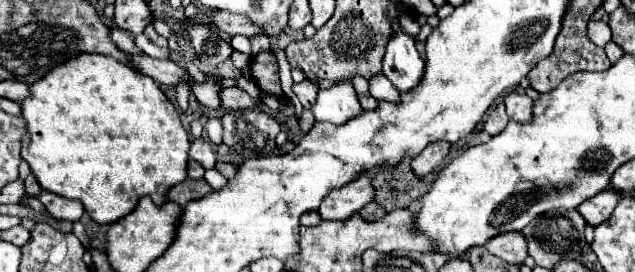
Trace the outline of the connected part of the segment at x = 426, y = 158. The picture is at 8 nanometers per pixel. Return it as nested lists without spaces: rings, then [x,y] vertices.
[[[440,141],[440,143],[432,143],[428,145],[420,157],[416,157],[416,161],[412,161],[412,171],[416,173],[416,177],[424,179],[426,175],[430,175],[434,169],[438,169],[442,165],[442,161],[446,159],[450,151],[450,145],[446,141]]]

